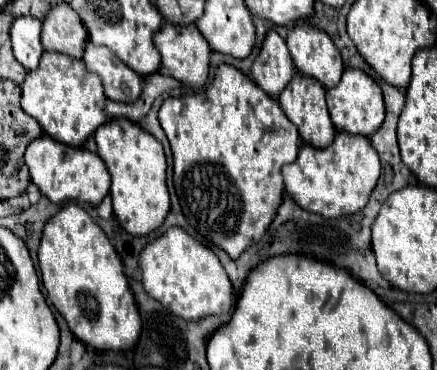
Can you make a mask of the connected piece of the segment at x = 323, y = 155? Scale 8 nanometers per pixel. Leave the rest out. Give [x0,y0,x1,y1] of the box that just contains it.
[282,132,380,218]

